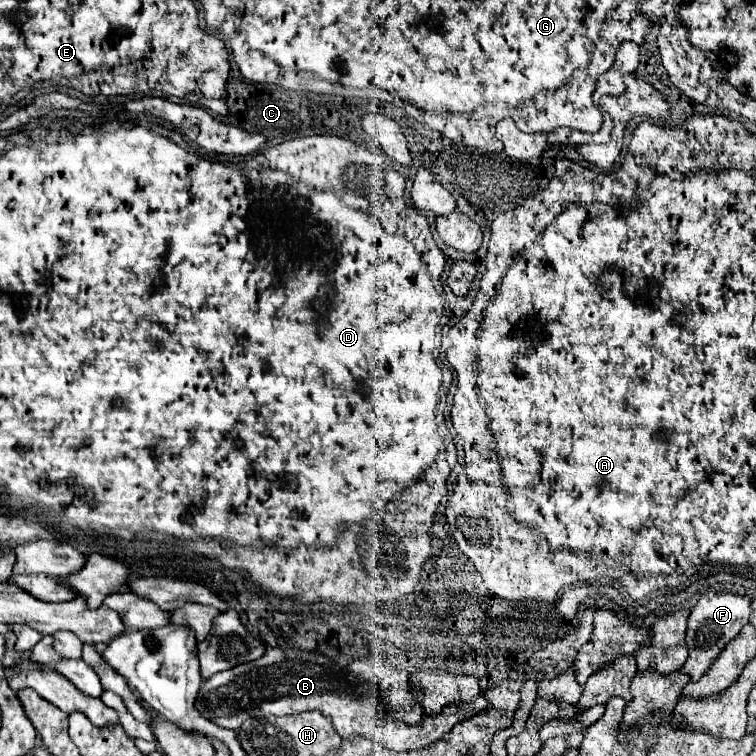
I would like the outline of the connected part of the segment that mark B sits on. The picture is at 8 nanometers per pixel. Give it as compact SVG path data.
M267 648L265 656L203 680L201 692L197 696L197 708L207 720L229 730L239 730L247 718L261 718L271 714L287 716L305 710L317 710L331 720L335 732L345 740L349 740L349 736L365 736L373 738L373 742L387 750L407 752L441 740L457 722L463 722L489 708L489 700L479 696L471 704L449 704L437 716L425 716L423 724L419 726L393 724L391 720L381 718L381 712L377 712L377 686L353 678L351 672L339 670L333 660L317 652Z

